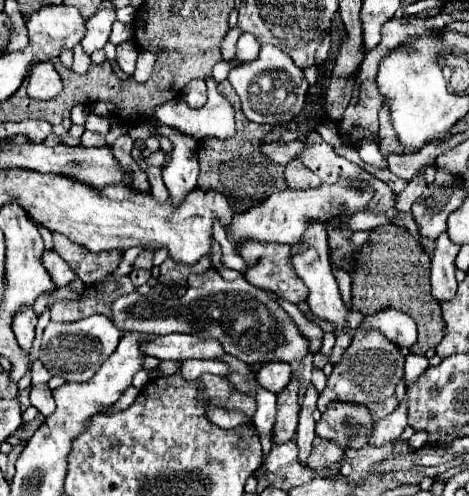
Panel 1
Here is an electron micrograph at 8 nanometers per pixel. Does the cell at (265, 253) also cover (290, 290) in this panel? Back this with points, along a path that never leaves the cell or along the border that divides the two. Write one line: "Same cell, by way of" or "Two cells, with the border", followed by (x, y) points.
Same cell, by way of (281, 267)

